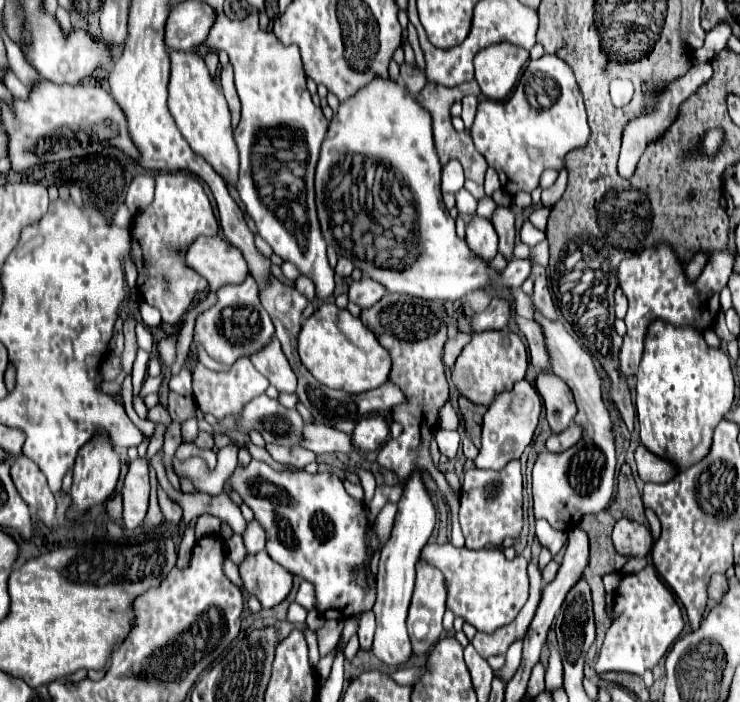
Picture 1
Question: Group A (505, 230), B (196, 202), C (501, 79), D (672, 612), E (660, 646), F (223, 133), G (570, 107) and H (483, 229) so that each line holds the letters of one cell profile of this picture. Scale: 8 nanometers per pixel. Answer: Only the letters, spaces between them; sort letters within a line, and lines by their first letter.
A
B
C
D E
F
G
H

